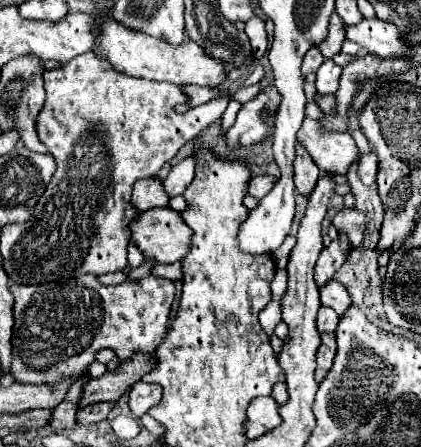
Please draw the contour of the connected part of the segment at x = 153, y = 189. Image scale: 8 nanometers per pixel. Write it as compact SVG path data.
M148 178L148 180L136 182L132 192L132 202L140 212L168 206L170 196L164 194L164 186L160 186L160 182L162 182L160 178Z

